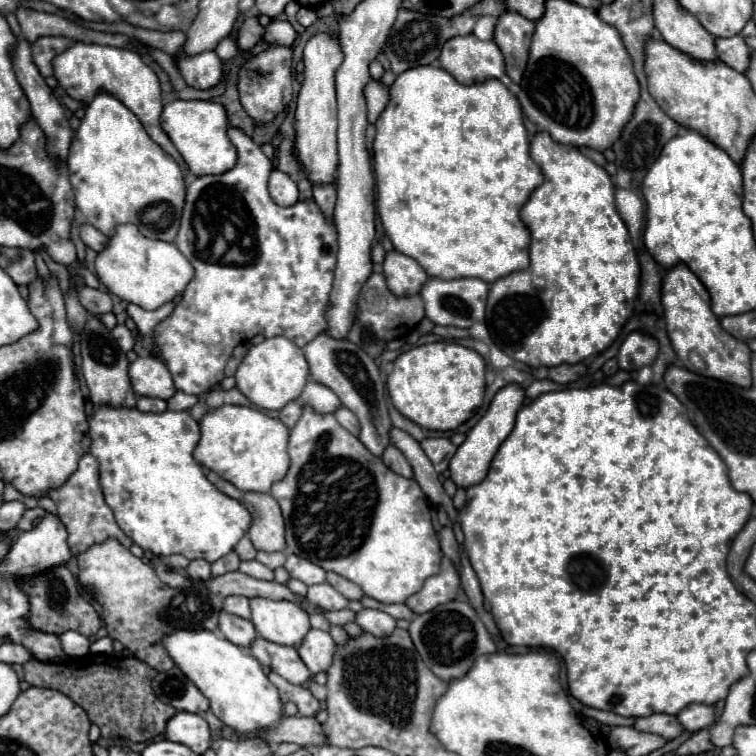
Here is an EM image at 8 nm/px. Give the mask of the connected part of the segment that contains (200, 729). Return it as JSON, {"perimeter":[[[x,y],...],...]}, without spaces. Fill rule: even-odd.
{"perimeter":[[[181,711],[167,721],[165,735],[169,741],[183,743],[197,755],[203,755],[211,747],[211,729],[209,723],[195,713]]]}

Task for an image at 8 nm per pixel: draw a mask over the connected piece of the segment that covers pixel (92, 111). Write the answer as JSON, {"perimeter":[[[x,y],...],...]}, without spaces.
{"perimeter":[[[101,93],[85,111],[85,117],[75,133],[69,149],[69,179],[75,193],[75,205],[83,219],[97,227],[103,235],[111,237],[121,223],[133,223],[149,239],[161,239],[173,243],[179,231],[179,219],[185,203],[185,181],[177,161],[167,155],[143,129],[141,121],[115,97]]]}

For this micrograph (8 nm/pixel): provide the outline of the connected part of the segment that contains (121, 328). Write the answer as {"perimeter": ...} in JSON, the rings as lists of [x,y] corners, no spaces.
{"perimeter":[[[117,325],[111,333],[113,333],[113,337],[115,337],[115,341],[117,341],[117,345],[119,345],[119,349],[121,349],[123,353],[127,353],[127,351],[133,349],[135,339],[133,339],[133,333],[131,333],[125,325]]]}

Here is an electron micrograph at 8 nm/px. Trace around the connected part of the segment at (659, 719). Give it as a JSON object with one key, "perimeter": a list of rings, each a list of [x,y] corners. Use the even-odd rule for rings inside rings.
{"perimeter":[[[653,713],[649,717],[639,717],[633,727],[639,731],[655,733],[655,735],[663,737],[665,741],[671,741],[683,733],[683,725],[679,723],[679,719],[675,715],[667,715],[667,713]]]}

